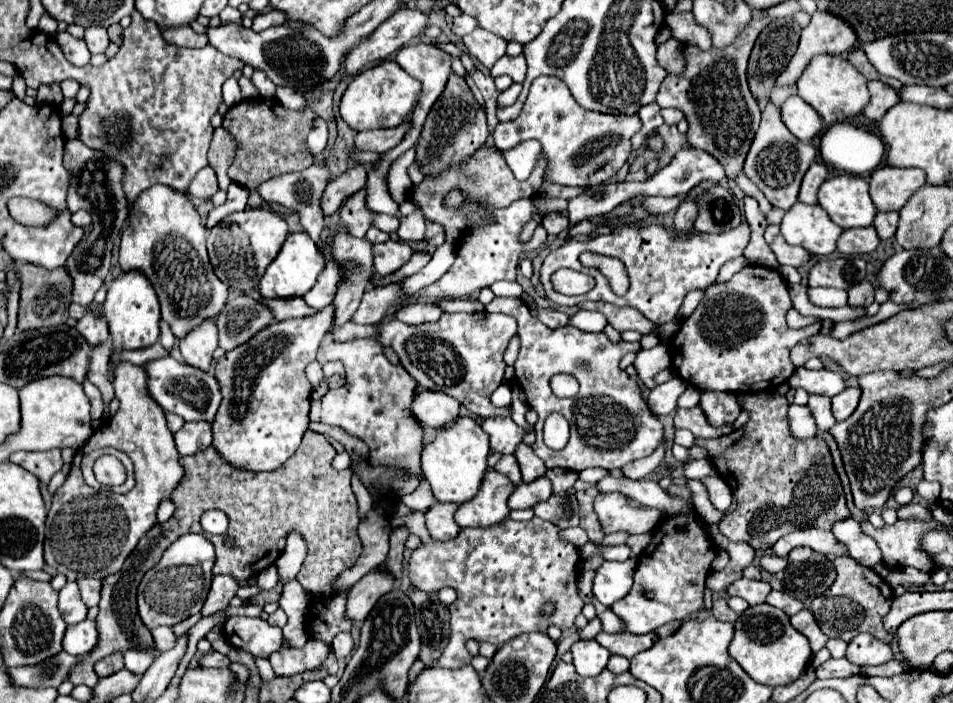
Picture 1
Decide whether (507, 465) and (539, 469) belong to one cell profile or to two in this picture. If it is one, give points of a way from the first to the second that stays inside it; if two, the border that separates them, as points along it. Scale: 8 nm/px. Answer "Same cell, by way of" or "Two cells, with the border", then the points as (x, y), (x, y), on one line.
Two cells, with the border (514, 455), (515, 458), (517, 458), (517, 462), (519, 463), (521, 469), (522, 483)

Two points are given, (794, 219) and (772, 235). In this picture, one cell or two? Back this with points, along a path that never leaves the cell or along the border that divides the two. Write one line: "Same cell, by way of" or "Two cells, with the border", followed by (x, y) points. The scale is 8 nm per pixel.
Two cells, with the border (780, 225), (781, 234), (789, 244), (795, 246), (802, 246), (803, 248), (805, 248), (806, 251), (809, 251), (813, 255), (813, 257)

